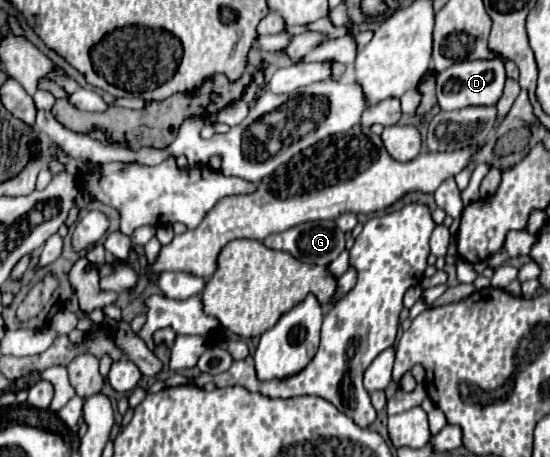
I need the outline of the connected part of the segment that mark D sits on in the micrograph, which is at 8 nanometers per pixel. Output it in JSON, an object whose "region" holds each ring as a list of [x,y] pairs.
{"region":[[[500,59],[454,63],[450,69],[438,73],[438,77],[436,77],[438,105],[442,111],[458,111],[464,107],[474,107],[474,105],[492,107],[502,97],[504,83],[506,83],[506,71],[504,71],[504,63]]]}

